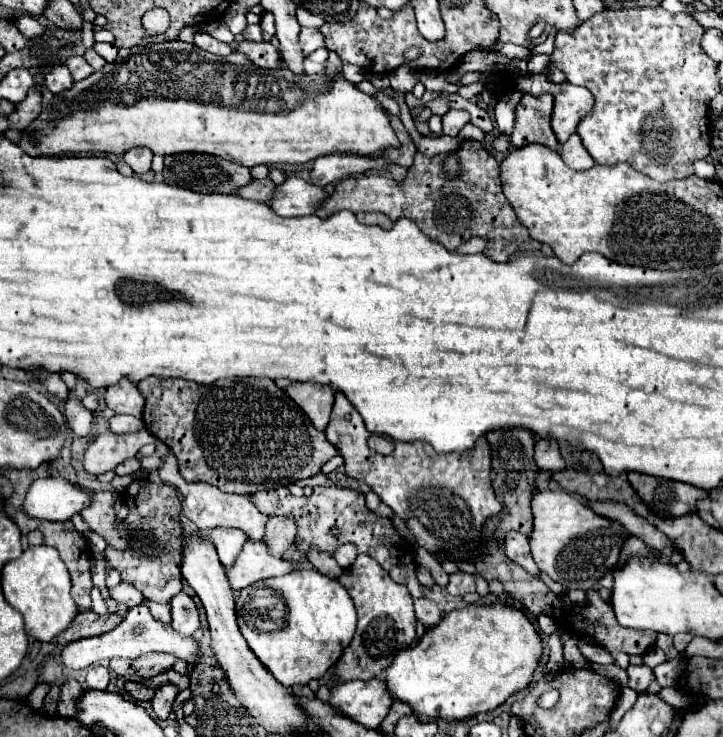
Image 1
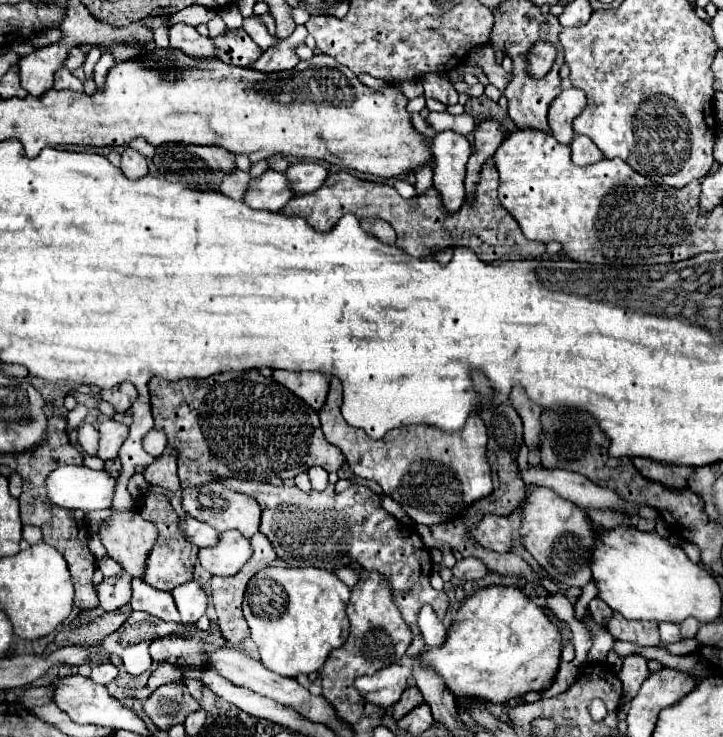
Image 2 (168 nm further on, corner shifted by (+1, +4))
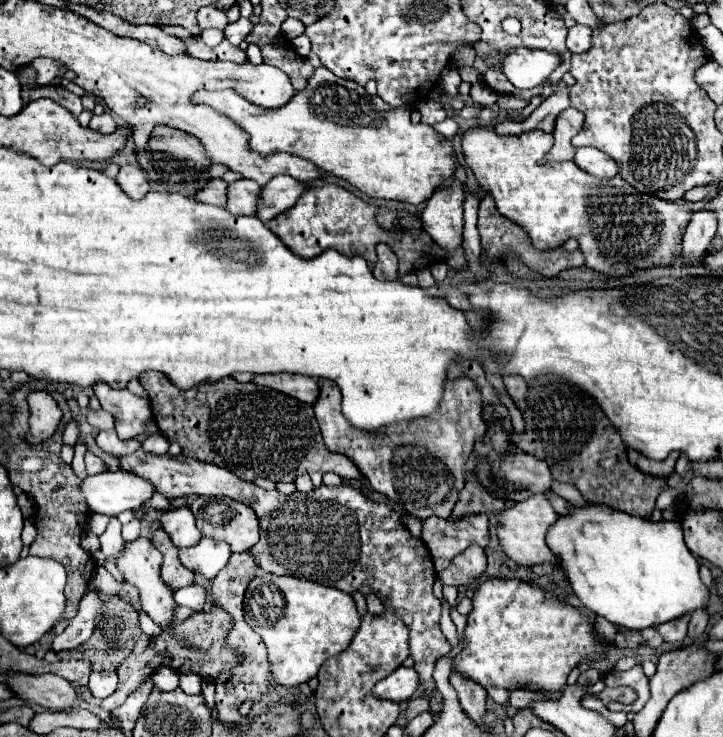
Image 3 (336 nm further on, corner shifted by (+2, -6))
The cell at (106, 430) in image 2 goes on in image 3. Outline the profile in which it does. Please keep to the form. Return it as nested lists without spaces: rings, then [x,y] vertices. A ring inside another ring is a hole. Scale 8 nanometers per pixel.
[[[115,430],[99,432],[97,438],[95,438],[95,442],[97,442],[97,446],[99,446],[103,452],[107,452],[107,454],[111,454],[111,456],[115,456],[115,458],[121,458],[121,456],[125,456],[125,454],[131,454],[131,452],[135,452],[135,450],[141,446],[141,442],[139,442],[137,438],[131,438],[131,440],[121,440],[121,438],[117,438]]]

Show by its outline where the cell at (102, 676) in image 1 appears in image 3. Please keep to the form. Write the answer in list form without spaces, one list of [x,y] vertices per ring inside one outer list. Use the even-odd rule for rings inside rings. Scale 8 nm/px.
[[[93,672],[89,678],[89,690],[95,698],[105,698],[117,690],[115,672]]]

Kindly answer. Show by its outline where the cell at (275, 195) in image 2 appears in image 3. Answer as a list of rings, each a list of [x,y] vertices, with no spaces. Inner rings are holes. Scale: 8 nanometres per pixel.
[[[237,180],[229,184],[229,200],[227,210],[233,214],[245,214],[245,216],[257,216],[259,200],[261,200],[263,186],[259,186],[253,180]]]

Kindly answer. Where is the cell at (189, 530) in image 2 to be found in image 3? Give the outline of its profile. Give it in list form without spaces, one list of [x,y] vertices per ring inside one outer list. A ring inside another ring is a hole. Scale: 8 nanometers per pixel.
[[[187,506],[163,512],[159,516],[157,516],[157,510],[149,508],[145,510],[145,520],[147,522],[159,520],[159,526],[169,534],[169,538],[177,548],[191,548],[201,540],[201,532],[197,530],[195,518]]]

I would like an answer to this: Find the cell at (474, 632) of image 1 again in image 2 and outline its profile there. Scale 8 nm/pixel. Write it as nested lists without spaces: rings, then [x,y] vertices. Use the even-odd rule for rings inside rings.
[[[486,586],[460,606],[444,646],[428,648],[420,660],[438,670],[446,686],[464,698],[504,704],[530,690],[548,688],[560,666],[562,636],[540,606],[516,586]]]

